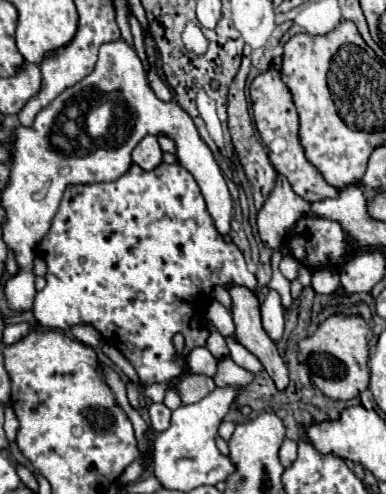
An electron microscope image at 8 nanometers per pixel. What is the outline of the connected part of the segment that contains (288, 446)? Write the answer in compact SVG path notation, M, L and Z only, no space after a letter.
M284 438L282 446L280 446L278 458L280 458L280 464L282 464L284 468L290 466L290 464L296 460L296 442L290 440L290 438Z

